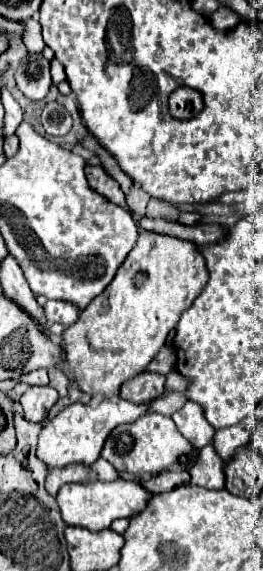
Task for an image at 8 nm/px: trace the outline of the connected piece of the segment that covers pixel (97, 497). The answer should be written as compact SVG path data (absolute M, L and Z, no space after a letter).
M115 480L115 482L89 482L89 484L65 484L57 494L57 504L61 508L61 516L69 526L83 526L89 530L109 528L117 518L133 518L141 510L145 510L149 502L149 492L139 482Z

